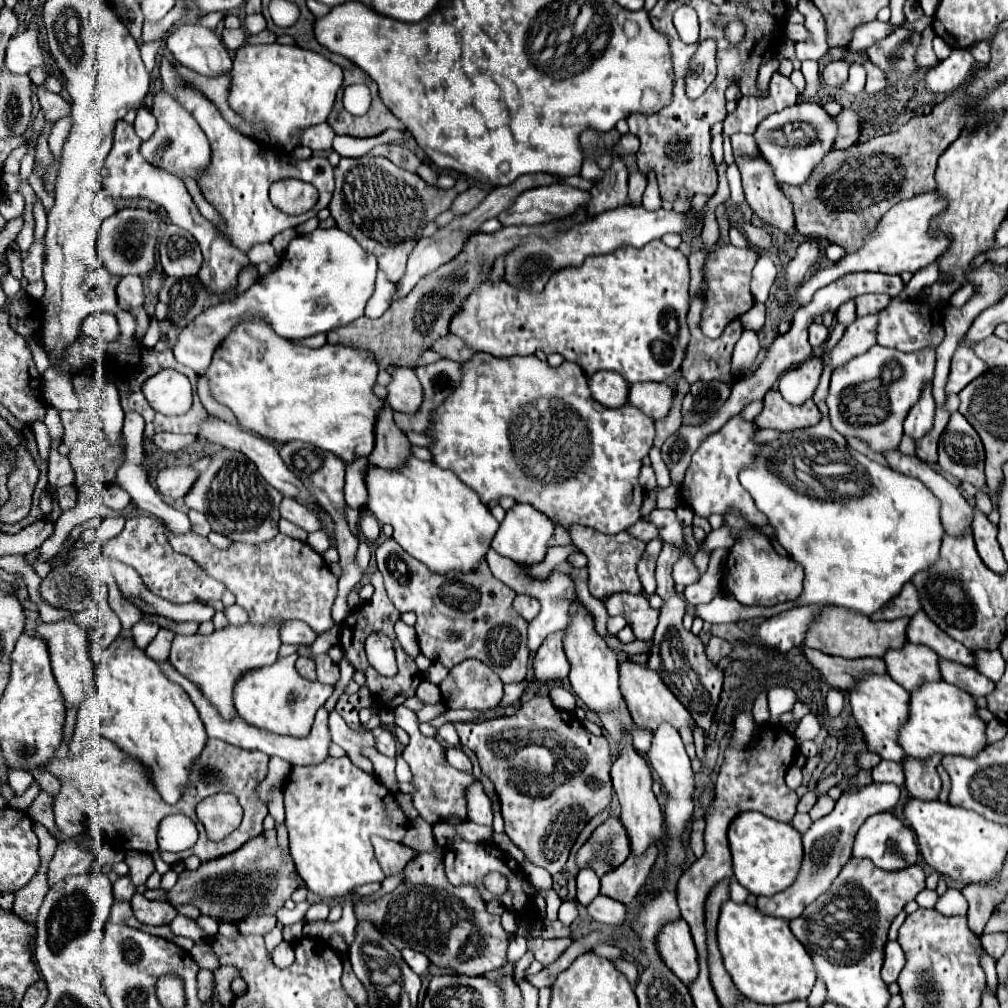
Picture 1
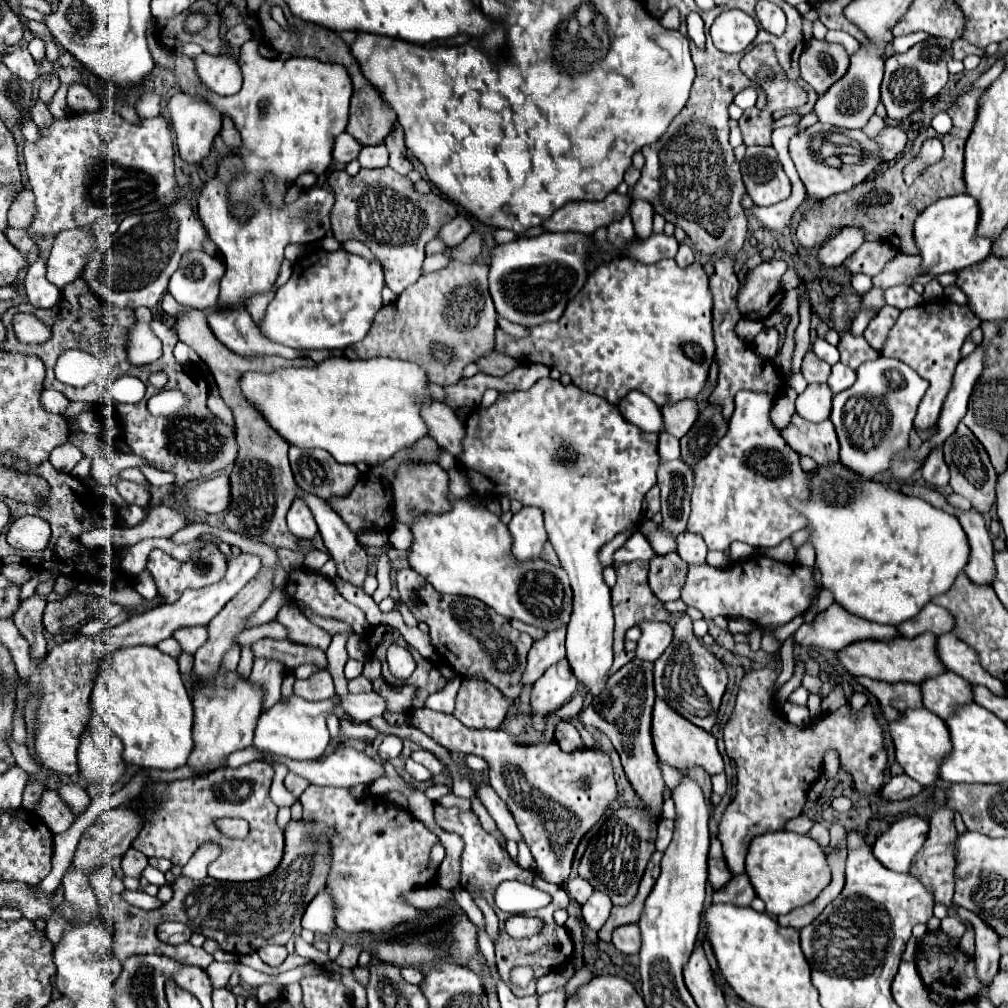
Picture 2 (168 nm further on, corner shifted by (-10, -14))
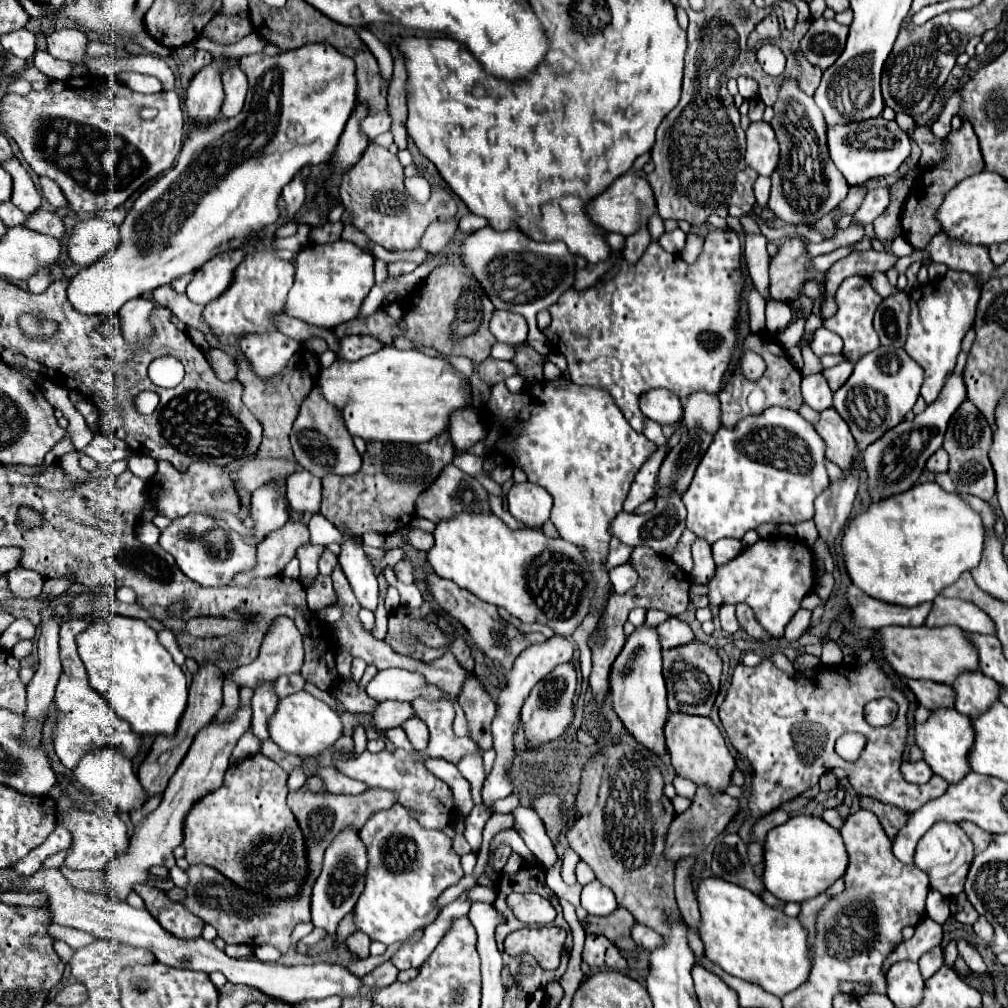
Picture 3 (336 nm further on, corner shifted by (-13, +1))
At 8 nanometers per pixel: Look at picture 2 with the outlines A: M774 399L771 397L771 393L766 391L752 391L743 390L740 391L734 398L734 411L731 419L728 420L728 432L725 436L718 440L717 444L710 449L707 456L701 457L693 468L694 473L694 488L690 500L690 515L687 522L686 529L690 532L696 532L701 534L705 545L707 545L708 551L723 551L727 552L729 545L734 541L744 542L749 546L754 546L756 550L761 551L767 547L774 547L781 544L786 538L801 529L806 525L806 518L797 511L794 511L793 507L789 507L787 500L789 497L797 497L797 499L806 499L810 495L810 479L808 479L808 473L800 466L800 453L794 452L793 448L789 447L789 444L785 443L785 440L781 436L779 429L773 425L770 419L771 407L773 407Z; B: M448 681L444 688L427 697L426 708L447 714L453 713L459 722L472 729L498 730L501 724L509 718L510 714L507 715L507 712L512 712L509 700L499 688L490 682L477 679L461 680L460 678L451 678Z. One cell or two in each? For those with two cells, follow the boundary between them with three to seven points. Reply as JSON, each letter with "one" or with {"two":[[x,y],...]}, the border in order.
{"A":"one","B":{"two":[[462,680],[455,696],[453,712]]}}

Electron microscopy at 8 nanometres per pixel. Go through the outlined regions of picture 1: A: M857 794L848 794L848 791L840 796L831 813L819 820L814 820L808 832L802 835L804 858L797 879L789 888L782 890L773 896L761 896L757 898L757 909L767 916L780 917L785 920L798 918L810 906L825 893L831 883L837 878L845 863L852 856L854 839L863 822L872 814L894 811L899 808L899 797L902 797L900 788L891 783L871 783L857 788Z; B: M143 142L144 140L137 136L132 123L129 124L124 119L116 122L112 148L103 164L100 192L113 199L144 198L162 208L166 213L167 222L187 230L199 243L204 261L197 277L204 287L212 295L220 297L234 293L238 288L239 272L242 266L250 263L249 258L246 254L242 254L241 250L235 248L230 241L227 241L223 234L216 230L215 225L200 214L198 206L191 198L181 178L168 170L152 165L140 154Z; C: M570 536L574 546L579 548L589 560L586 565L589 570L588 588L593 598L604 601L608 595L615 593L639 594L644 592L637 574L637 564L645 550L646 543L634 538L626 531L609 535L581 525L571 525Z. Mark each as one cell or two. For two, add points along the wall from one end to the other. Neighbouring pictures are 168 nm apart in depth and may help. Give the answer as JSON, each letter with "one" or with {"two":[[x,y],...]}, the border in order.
{"A":"one","B":"one","C":"one"}

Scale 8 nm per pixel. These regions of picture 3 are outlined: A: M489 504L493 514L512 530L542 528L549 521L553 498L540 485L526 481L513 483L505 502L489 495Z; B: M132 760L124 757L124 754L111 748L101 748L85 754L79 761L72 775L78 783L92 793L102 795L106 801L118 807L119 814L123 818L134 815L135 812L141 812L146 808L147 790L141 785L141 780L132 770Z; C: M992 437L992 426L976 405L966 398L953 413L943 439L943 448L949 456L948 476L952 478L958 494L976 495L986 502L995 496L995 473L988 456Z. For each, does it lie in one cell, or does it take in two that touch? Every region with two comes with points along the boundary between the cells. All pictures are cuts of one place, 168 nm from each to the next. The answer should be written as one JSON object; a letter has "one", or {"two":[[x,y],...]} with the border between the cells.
{"A":{"two":[[504,502],[506,509],[527,527]]},"B":"one","C":"one"}

